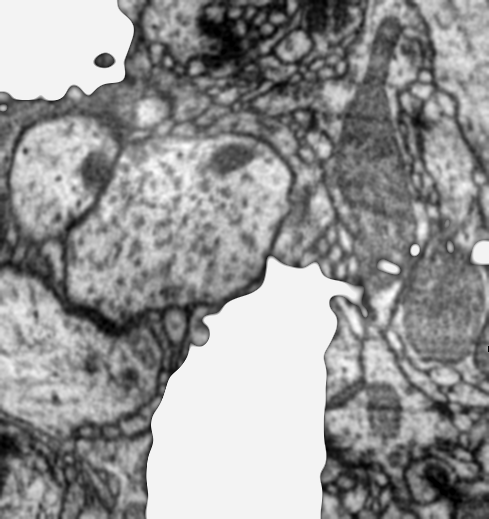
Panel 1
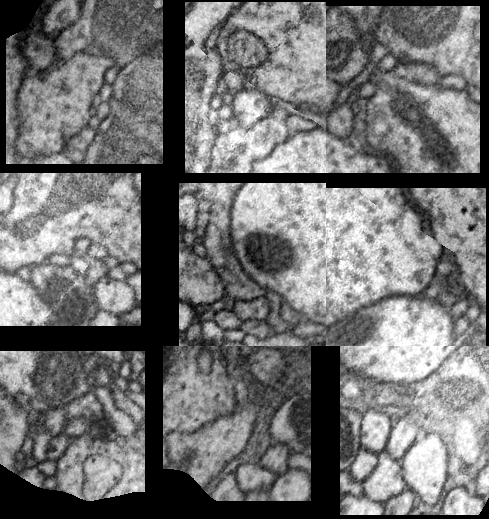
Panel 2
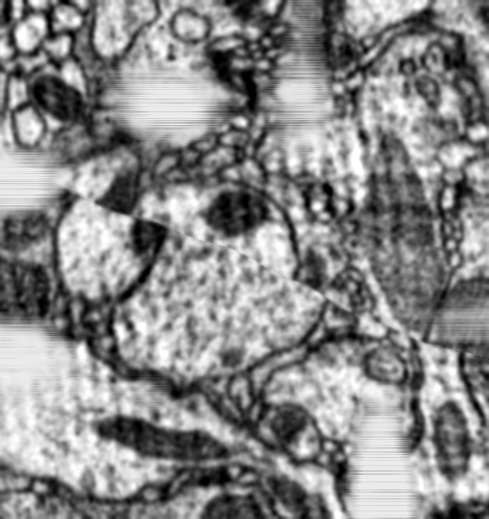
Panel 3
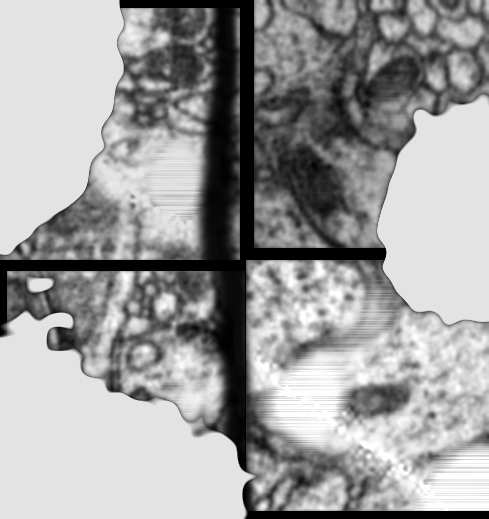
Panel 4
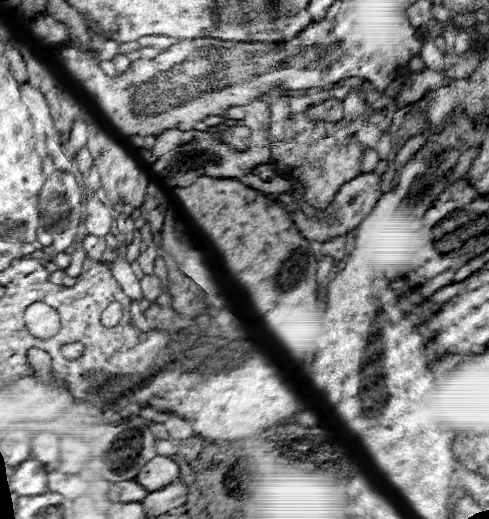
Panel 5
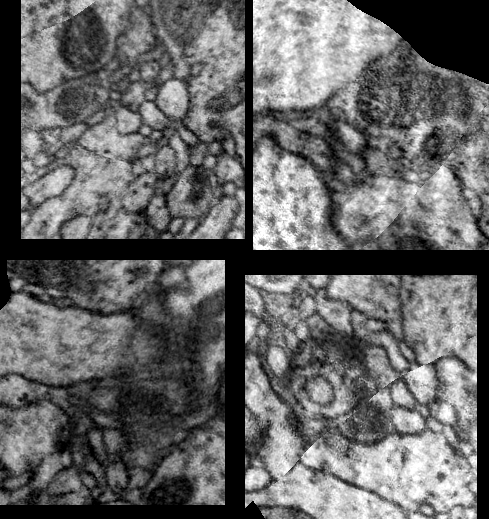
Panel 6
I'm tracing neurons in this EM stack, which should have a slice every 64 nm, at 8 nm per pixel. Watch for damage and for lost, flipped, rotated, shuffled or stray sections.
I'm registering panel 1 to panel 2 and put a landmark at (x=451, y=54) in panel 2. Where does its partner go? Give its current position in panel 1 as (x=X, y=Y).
(x=128, y=449)

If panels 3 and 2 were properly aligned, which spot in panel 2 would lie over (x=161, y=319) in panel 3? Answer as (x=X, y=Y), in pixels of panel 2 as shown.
(x=387, y=260)

